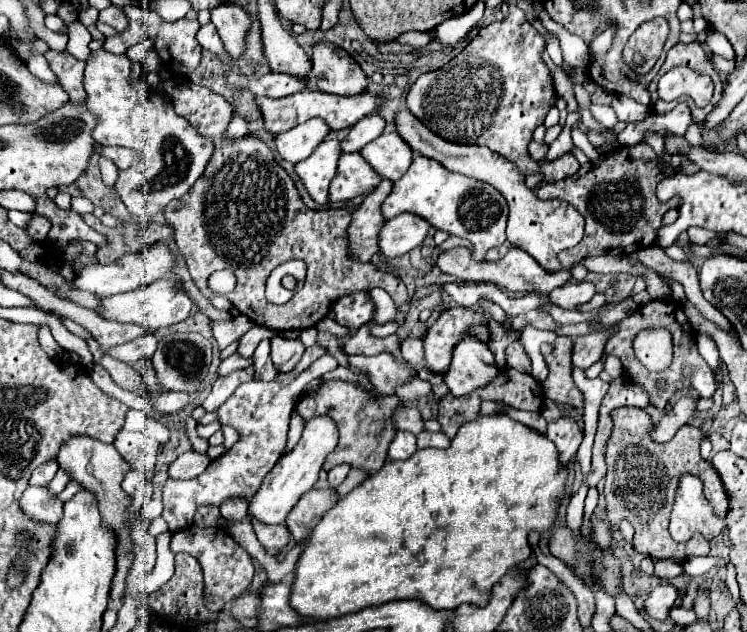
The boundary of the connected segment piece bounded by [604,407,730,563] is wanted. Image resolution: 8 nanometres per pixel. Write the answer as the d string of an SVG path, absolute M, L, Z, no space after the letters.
M620 407L612 413L614 431L606 449L606 485L604 485L604 499L606 499L606 519L612 529L618 529L620 521L626 519L632 523L636 535L632 547L648 555L652 559L672 559L676 563L684 563L696 555L708 555L709 541L697 534L687 542L674 543L668 533L668 519L674 507L676 489L680 477L684 473L696 475L704 483L706 499L712 501L712 507L718 517L724 517L730 509L730 495L714 469L714 465L700 455L700 435L702 431L692 425L680 427L680 431L668 443L658 443L652 439L650 431L654 431L654 423L644 409L638 407Z

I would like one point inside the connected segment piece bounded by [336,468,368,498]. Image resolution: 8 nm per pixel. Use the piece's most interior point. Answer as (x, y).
(355, 476)

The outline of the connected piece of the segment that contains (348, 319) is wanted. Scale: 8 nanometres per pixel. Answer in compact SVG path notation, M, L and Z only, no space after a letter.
M362 291L346 295L344 299L336 301L332 309L336 313L336 321L340 325L346 325L348 329L358 329L360 325L370 323L372 303L370 303L370 297Z

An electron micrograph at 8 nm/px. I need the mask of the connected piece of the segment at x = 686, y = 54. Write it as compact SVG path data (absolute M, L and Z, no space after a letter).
M694 41L694 43L676 43L668 51L662 69L672 69L672 67L678 67L678 65L692 67L692 71L702 73L702 75L710 75L712 81L714 81L714 85L716 85L714 97L720 97L722 81L720 81L718 73L714 71L714 67L710 65L710 61L708 61L708 57L706 57L706 53L704 53L704 49L700 47L698 41Z

